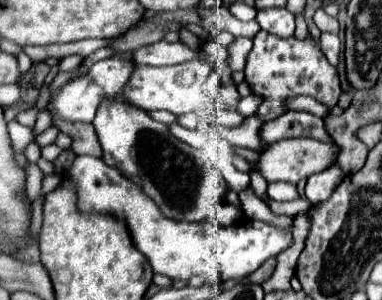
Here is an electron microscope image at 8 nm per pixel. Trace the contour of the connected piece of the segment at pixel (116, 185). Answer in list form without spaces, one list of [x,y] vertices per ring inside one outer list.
[[[77,155],[67,175],[77,187],[79,209],[119,215],[127,223],[135,247],[149,259],[153,273],[167,275],[173,281],[189,281],[195,275],[203,277],[203,283],[243,279],[251,275],[265,259],[281,253],[291,243],[291,233],[283,233],[277,227],[259,220],[229,227],[223,227],[217,221],[171,221],[163,217],[159,207],[149,197],[145,197],[139,187],[135,187],[125,175],[91,155]]]

